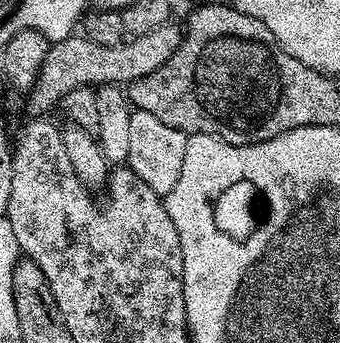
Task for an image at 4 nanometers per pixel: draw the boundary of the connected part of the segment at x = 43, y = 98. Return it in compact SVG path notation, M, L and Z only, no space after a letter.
M165 24L154 28L154 32L137 34L129 37L117 46L99 46L83 36L64 38L61 42L53 42L46 52L46 60L42 60L42 72L38 72L38 80L32 89L27 91L27 113L32 116L44 116L48 109L59 107L66 92L74 92L74 88L83 86L120 86L137 82L142 76L150 76L180 46L181 27Z

